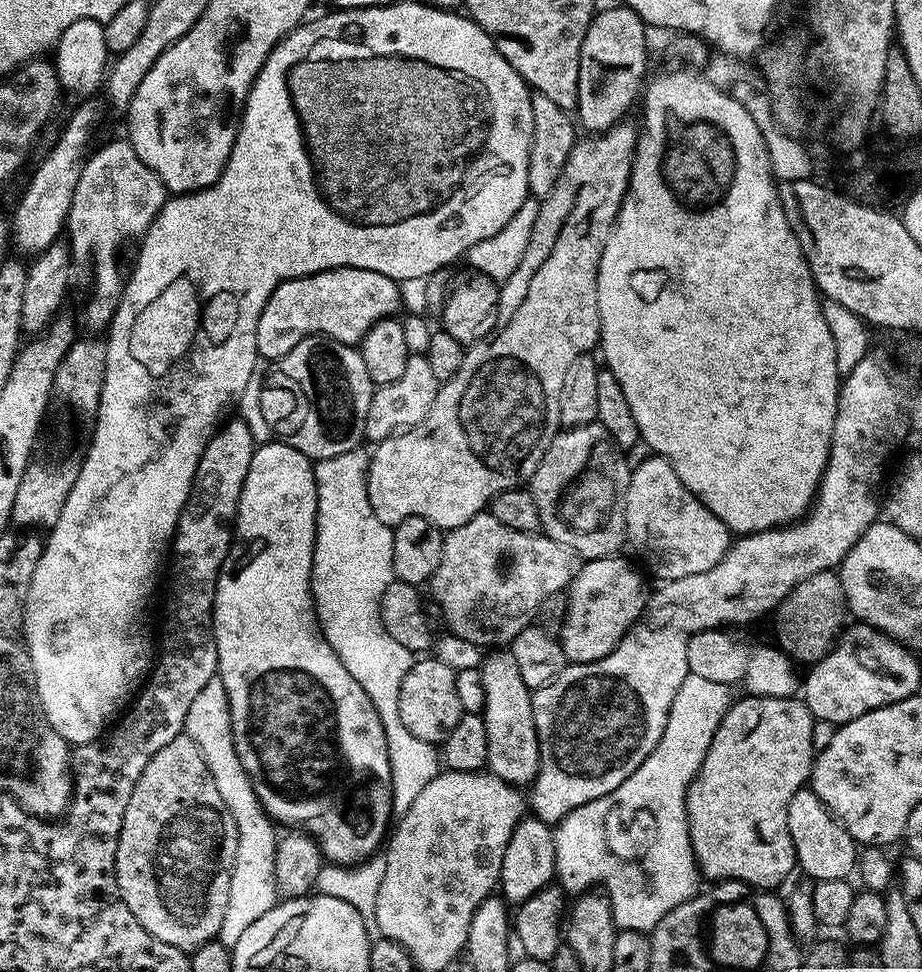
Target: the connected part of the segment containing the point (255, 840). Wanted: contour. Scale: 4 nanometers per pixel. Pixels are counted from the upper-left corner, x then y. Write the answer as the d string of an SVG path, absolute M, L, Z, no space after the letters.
M219 678L206 682L206 687L199 692L198 698L194 698L190 714L186 714L184 732L198 746L210 774L214 774L214 786L218 786L218 794L222 794L222 802L226 802L226 810L230 810L238 830L238 854L234 858L234 870L230 878L230 902L226 902L226 918L222 918L218 937L231 950L245 930L278 903L274 878L278 832L275 832L277 829L274 821L264 813L264 808L258 802L250 778L234 750L230 706Z

